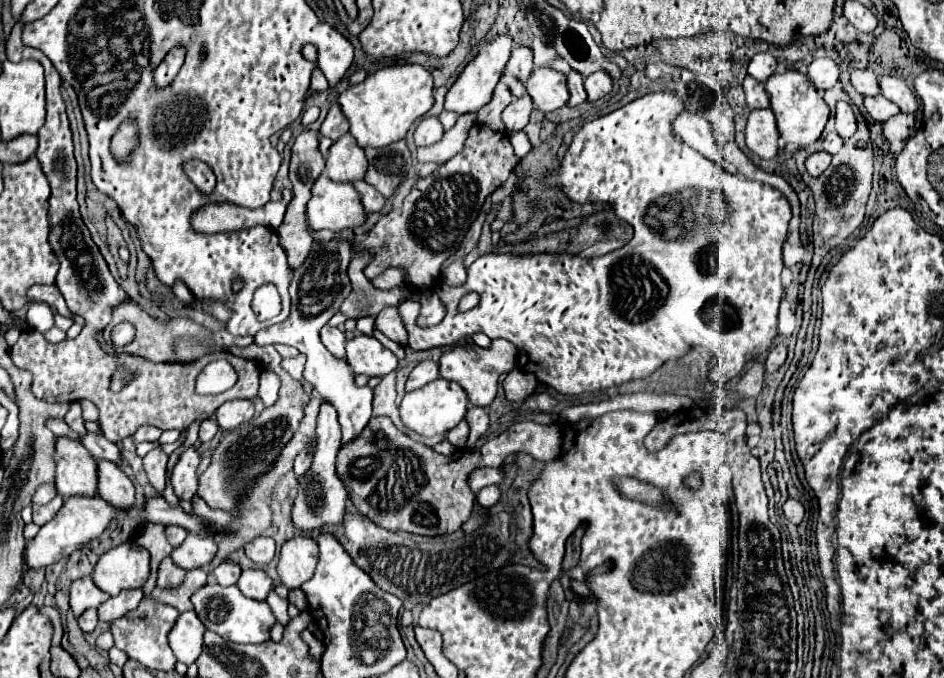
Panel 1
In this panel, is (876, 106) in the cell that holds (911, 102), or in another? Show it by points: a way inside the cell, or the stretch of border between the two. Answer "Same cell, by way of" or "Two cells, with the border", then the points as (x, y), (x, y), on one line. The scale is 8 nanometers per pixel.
Two cells, with the border (880, 94), (883, 95), (883, 97), (889, 99), (889, 101), (895, 103), (895, 105), (899, 107), (900, 112)

